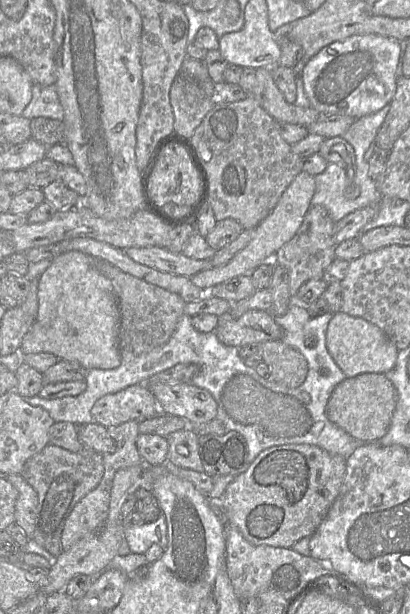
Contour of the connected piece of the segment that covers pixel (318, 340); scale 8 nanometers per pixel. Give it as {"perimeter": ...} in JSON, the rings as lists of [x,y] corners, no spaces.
{"perimeter":[[[293,298],[293,304],[291,304],[291,306],[289,307],[289,310],[287,311],[286,314],[284,314],[282,316],[274,316],[275,321],[283,330],[283,336],[282,336],[281,341],[284,342],[286,345],[293,347],[297,351],[299,351],[308,362],[308,374],[307,374],[306,380],[304,381],[304,383],[301,386],[299,386],[297,388],[289,388],[287,386],[276,383],[274,381],[270,381],[270,380],[262,378],[261,376],[258,375],[258,373],[256,372],[256,370],[254,368],[251,368],[251,367],[248,367],[245,365],[244,361],[242,360],[242,358],[239,355],[239,348],[238,347],[227,346],[227,345],[223,344],[218,339],[215,332],[209,332],[209,333],[199,332],[198,330],[196,330],[194,328],[194,326],[192,324],[192,316],[184,314],[180,318],[174,334],[171,336],[171,338],[168,340],[168,342],[166,344],[164,344],[163,346],[155,348],[155,349],[153,349],[147,353],[141,354],[141,355],[134,355],[132,353],[121,353],[122,354],[121,364],[119,365],[119,367],[117,367],[115,369],[111,369],[111,370],[90,369],[90,370],[86,371],[85,378],[84,378],[84,380],[86,382],[86,389],[83,393],[81,393],[77,396],[67,396],[67,397],[63,397],[63,398],[59,398],[59,399],[51,399],[51,400],[44,399],[44,398],[40,397],[39,395],[34,396],[34,397],[23,397],[23,399],[32,406],[38,406],[38,407],[41,407],[44,410],[46,410],[49,413],[49,415],[51,416],[51,418],[53,419],[53,421],[56,423],[58,423],[58,422],[71,422],[75,425],[94,423],[95,420],[91,415],[91,409],[94,406],[95,402],[99,398],[101,398],[102,396],[107,395],[107,394],[116,393],[118,391],[121,391],[122,389],[125,389],[126,387],[128,387],[130,385],[145,384],[155,374],[165,371],[169,368],[172,368],[172,367],[176,366],[177,364],[194,364],[199,367],[199,372],[195,377],[193,377],[191,384],[193,384],[194,386],[197,386],[199,388],[208,390],[217,403],[216,419],[220,420],[224,424],[227,431],[236,431],[236,432],[240,433],[245,438],[247,445],[248,445],[248,450],[249,450],[249,454],[248,454],[249,465],[251,465],[251,463],[257,458],[257,456],[263,450],[268,449],[270,447],[287,445],[287,444],[315,445],[315,446],[318,446],[318,447],[324,449],[325,451],[329,452],[330,454],[340,455],[340,456],[348,459],[348,457],[358,447],[364,445],[365,443],[369,443],[369,442],[363,442],[361,440],[358,440],[358,439],[350,436],[348,433],[346,433],[345,431],[343,431],[342,429],[340,429],[339,427],[334,425],[326,416],[326,406],[327,406],[328,400],[329,400],[333,390],[335,389],[335,387],[339,383],[341,383],[342,381],[344,381],[346,379],[346,375],[343,373],[343,371],[340,369],[340,367],[334,361],[334,359],[329,354],[328,349],[327,349],[327,344],[326,344],[327,329],[328,329],[329,322],[331,321],[331,319],[333,317],[333,314],[334,313],[332,313],[332,312],[327,312],[327,313],[324,313],[324,314],[318,315],[318,316],[310,316],[310,312],[308,310],[307,305],[304,305],[304,304],[298,302],[296,298]]]}

